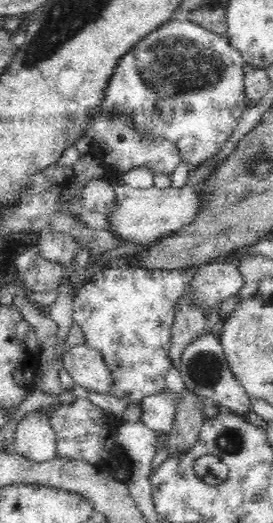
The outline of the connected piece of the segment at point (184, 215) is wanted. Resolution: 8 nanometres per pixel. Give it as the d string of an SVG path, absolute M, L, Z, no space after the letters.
M110 177L109 181L115 189L115 200L112 212L108 214L108 230L122 242L136 242L143 246L152 244L170 232L176 232L184 224L192 221L197 208L196 185L183 185L181 188L132 188L117 184L118 179Z

